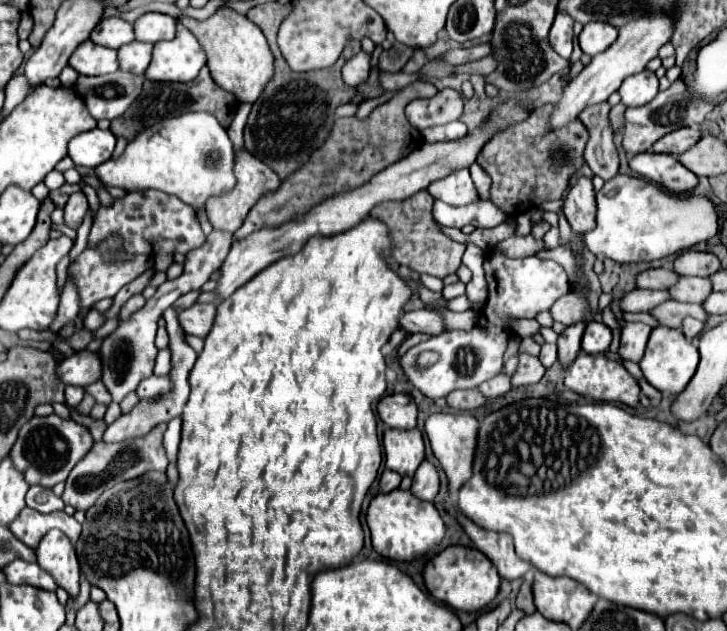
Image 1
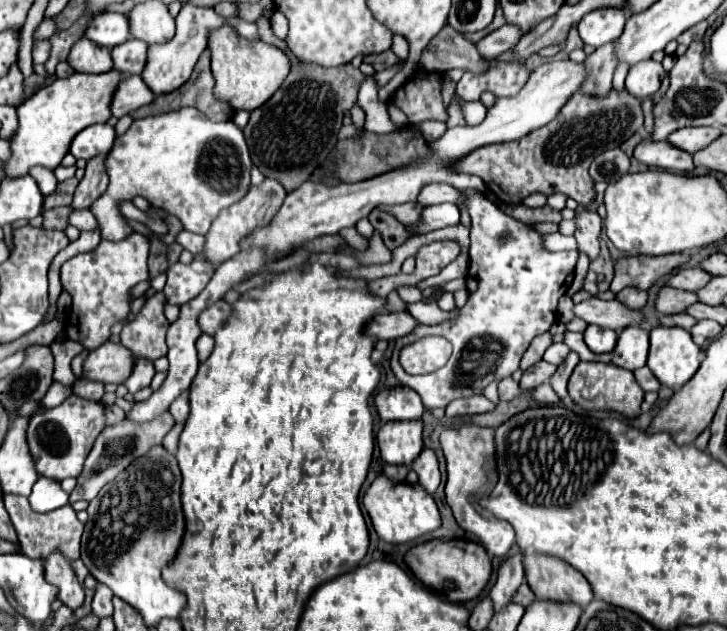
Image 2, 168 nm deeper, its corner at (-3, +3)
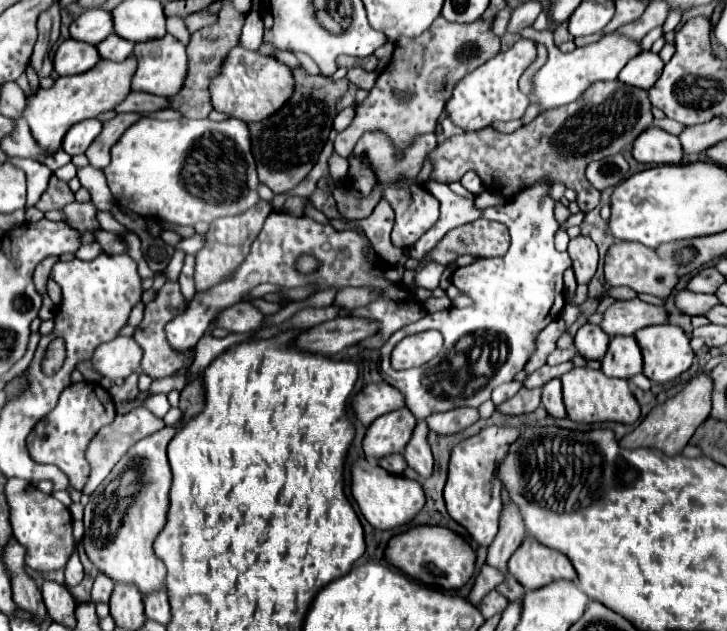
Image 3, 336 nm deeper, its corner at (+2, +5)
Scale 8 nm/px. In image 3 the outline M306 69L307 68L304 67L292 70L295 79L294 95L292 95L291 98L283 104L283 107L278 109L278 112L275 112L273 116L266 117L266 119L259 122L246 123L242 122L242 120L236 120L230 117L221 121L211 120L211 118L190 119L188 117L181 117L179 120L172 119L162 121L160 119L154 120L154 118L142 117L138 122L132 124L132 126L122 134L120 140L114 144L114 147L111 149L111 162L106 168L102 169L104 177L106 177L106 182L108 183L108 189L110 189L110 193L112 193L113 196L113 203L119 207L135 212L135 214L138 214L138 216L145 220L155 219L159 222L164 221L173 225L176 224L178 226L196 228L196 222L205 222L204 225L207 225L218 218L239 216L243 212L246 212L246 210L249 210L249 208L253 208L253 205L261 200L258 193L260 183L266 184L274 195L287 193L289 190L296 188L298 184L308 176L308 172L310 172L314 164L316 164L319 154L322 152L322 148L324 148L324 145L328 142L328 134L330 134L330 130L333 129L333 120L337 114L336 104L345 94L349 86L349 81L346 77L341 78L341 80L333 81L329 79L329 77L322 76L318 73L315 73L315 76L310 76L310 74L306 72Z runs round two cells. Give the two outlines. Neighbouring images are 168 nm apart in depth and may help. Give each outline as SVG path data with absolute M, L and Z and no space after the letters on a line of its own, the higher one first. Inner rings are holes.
M306 69L292 70L295 79L294 95L278 112L259 122L248 123L257 176L274 195L289 192L308 176L328 142L328 134L333 129L333 120L337 114L336 104L349 86L346 77L333 81L318 73L310 76Z
M142 117L114 144L111 162L102 172L115 205L135 212L142 219L155 219L178 226L196 228L196 222L207 225L218 218L239 216L261 200L258 193L261 182L251 152L248 123L230 117L221 121L188 117L162 121Z

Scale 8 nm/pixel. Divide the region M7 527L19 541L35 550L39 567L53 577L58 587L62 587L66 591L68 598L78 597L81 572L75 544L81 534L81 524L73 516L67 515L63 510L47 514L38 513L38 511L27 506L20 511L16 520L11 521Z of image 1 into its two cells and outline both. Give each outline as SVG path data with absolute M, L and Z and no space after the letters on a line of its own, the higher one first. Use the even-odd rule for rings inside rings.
M28 506L24 507L16 520L11 521L7 527L19 541L31 547L32 550L36 550L44 535L54 528L60 529L65 536L69 537L72 544L78 542L81 534L81 524L65 511L44 514Z
M58 528L44 535L35 550L40 568L53 577L58 587L62 587L68 598L79 595L79 576L81 575L75 544L70 542Z

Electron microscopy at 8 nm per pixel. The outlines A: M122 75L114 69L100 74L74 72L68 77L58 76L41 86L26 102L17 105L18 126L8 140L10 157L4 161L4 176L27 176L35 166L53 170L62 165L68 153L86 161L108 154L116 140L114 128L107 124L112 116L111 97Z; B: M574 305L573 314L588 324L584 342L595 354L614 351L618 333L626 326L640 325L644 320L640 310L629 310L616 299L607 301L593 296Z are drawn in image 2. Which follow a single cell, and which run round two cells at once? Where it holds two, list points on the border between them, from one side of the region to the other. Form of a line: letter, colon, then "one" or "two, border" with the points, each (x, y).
A: two, border (106, 123), (94, 123), (82, 129), (70, 142), (70, 152)
B: two, border (588, 325), (594, 324), (600, 327), (609, 327), (618, 332)

